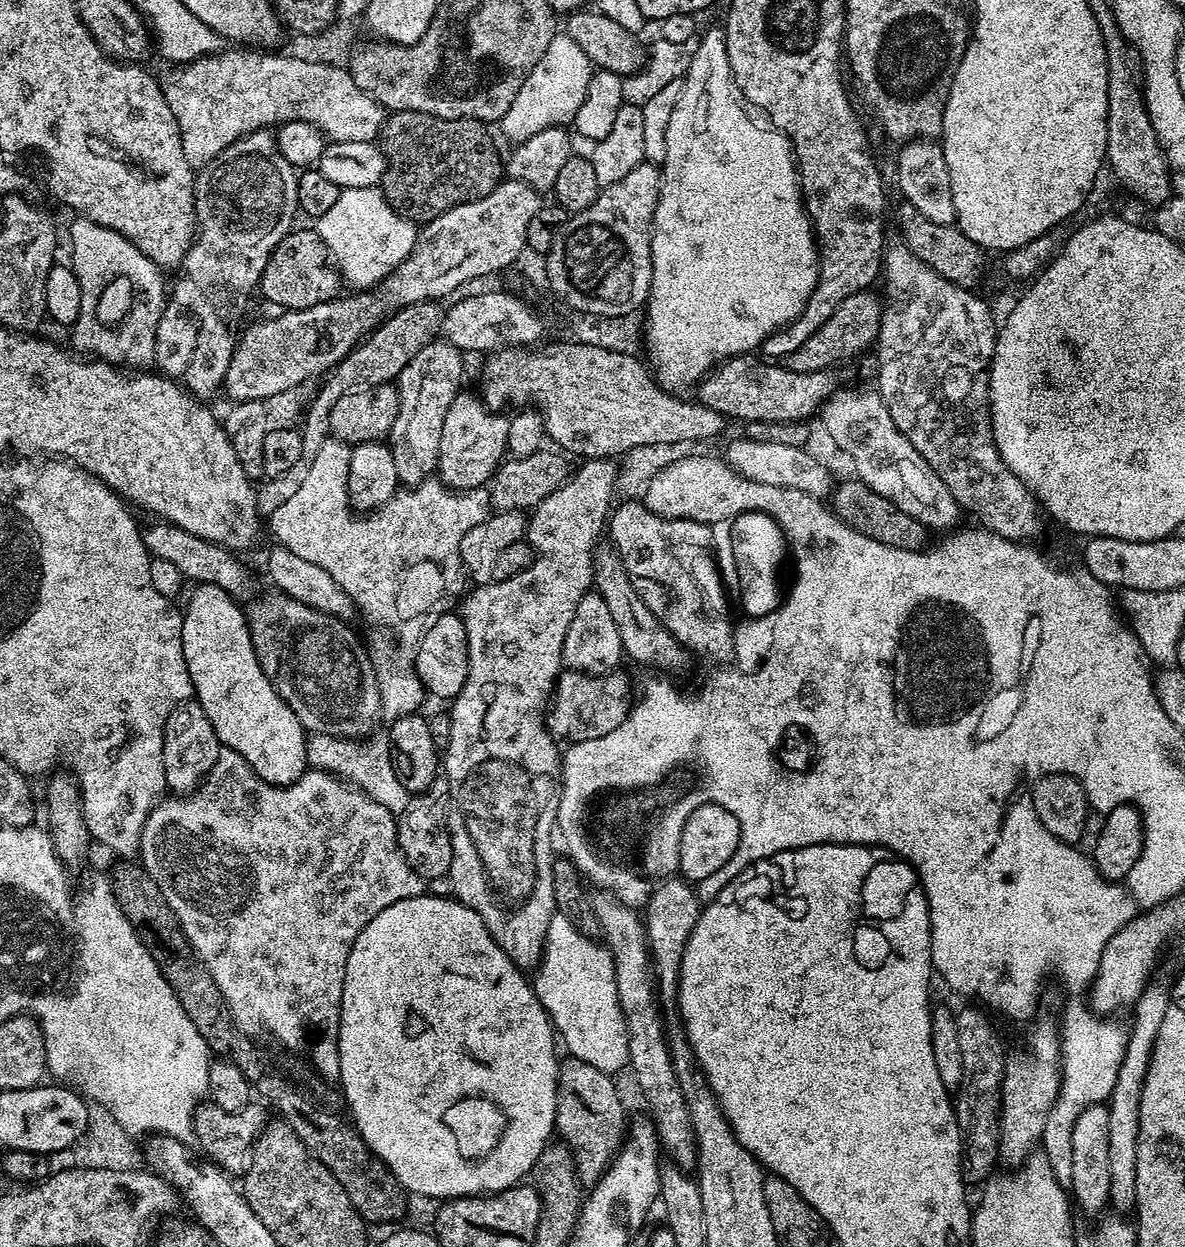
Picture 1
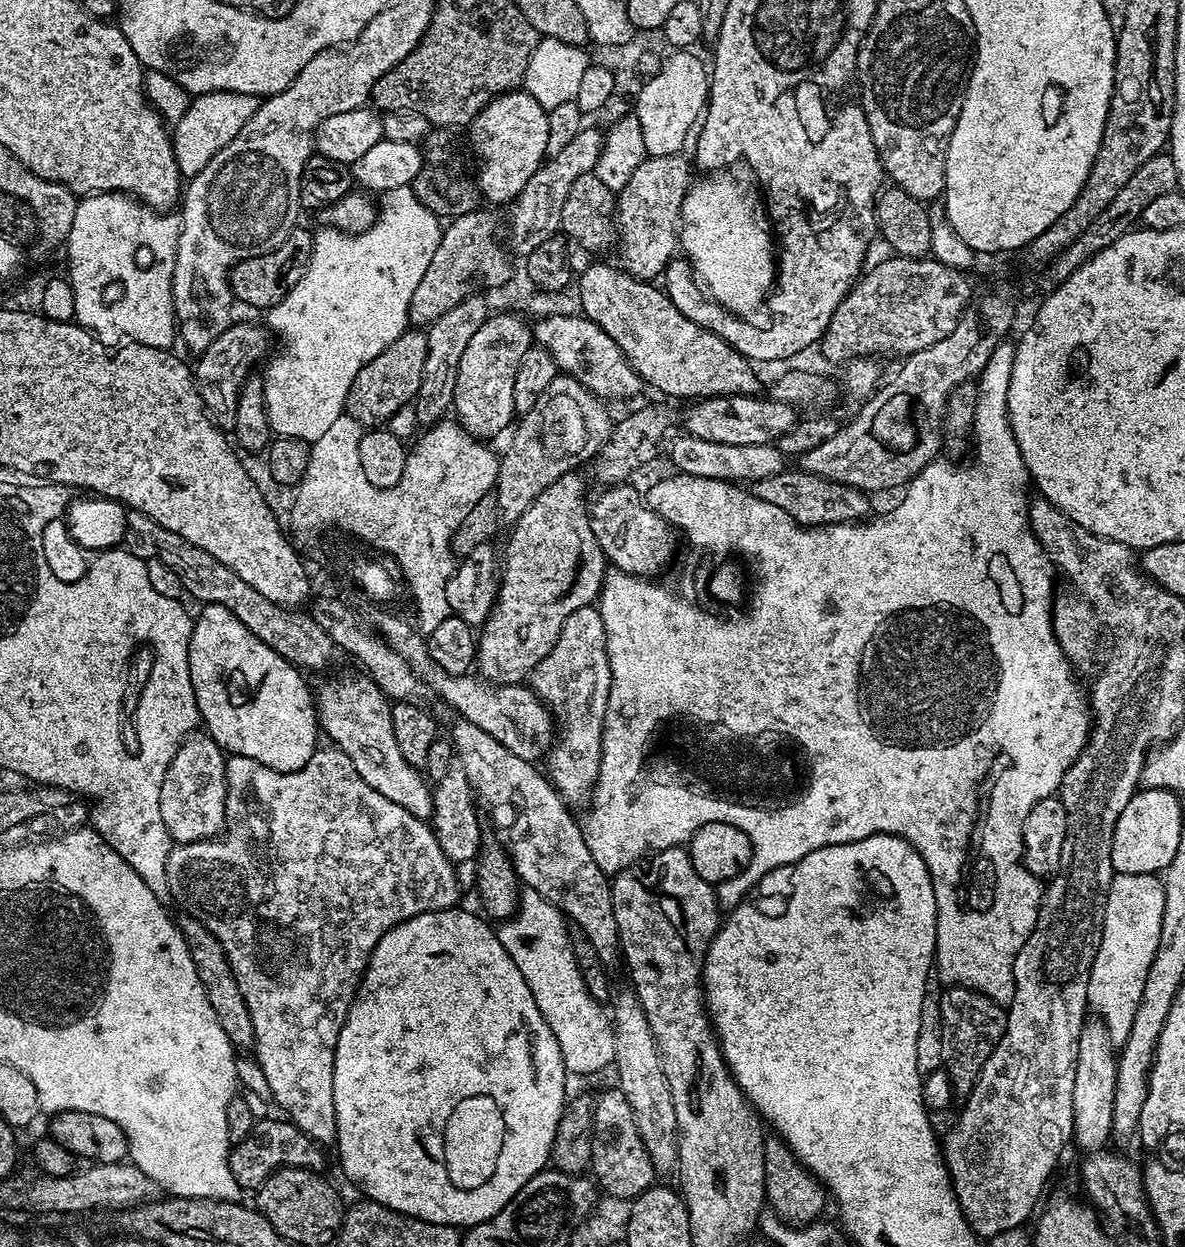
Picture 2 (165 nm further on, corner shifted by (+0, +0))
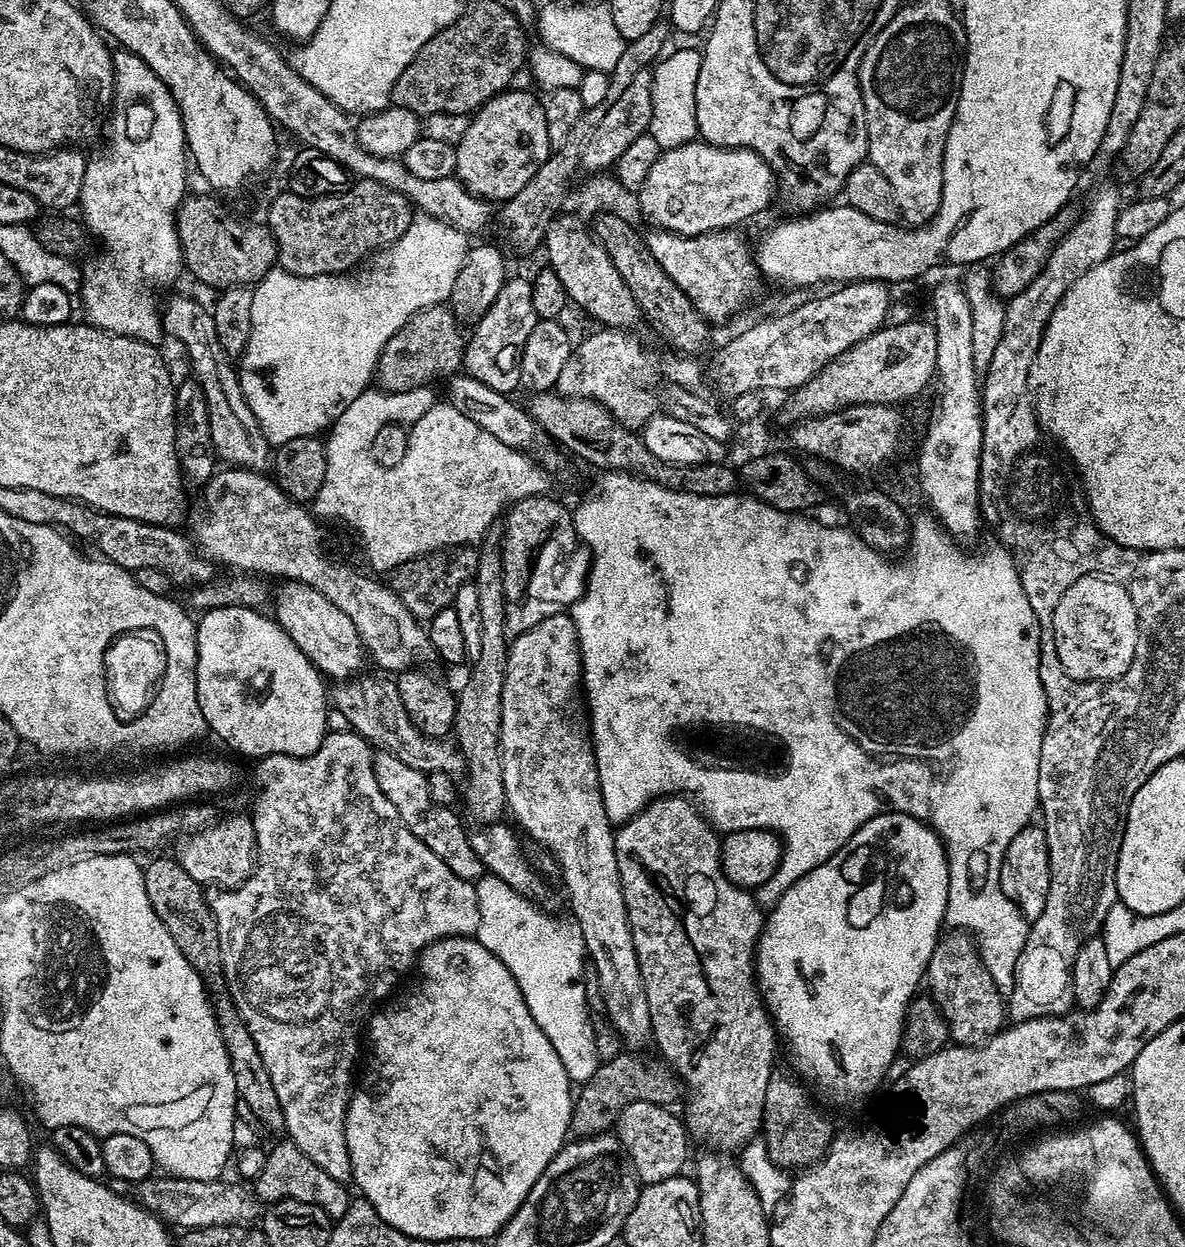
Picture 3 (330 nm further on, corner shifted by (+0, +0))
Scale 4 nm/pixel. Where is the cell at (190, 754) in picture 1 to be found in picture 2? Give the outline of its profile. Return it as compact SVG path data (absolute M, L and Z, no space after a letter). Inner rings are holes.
M197 730L178 746L178 754L162 778L162 794L158 794L158 807L162 810L162 822L176 844L189 844L213 839L224 830L226 814L226 753L214 742L207 731Z

